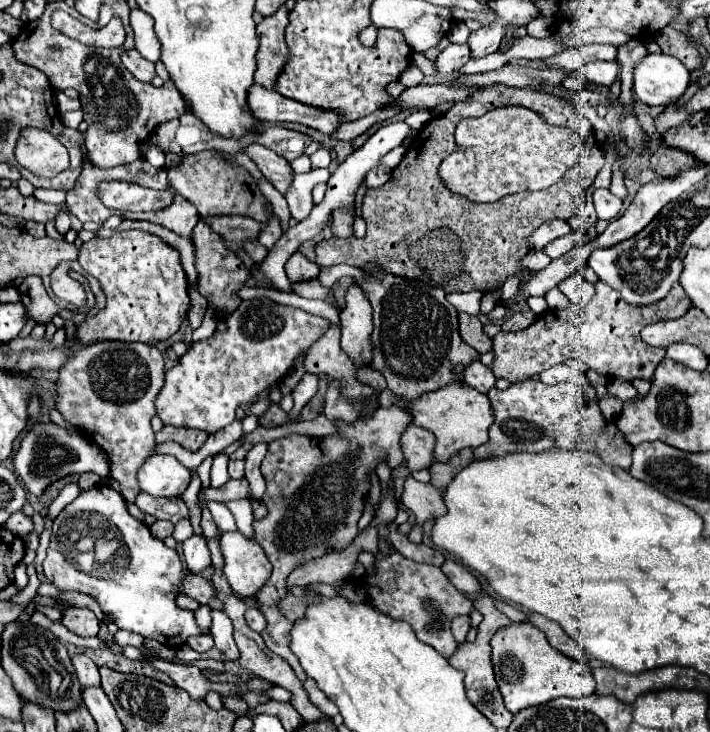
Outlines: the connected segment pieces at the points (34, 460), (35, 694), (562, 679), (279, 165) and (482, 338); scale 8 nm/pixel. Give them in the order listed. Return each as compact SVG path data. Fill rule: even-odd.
M32 421L26 435L20 441L20 447L14 451L12 455L12 463L14 463L14 471L18 475L18 479L26 485L28 493L40 497L54 481L66 477L66 475L74 475L74 473L98 473L100 477L108 477L110 475L110 465L108 459L104 455L104 451L88 437L84 437L84 433L76 431L76 429L64 429L52 421Z
M16 621L6 625L2 635L2 667L26 701L52 711L74 711L82 705L82 685L78 683L68 649L50 631L36 629L30 621L24 625Z
M528 621L512 623L496 633L492 639L492 663L506 709L514 715L526 707L542 705L558 697L584 697L594 691L594 677L588 663L564 657Z
M252 143L244 149L244 153L248 153L252 157L252 161L258 165L258 169L264 173L264 177L282 193L286 195L286 191L290 189L292 185L292 179L294 179L294 169L290 167L290 163L276 155L274 151L266 149L264 145L260 143Z
M460 313L460 315L458 315L458 321L460 321L460 337L462 337L470 347L474 347L478 353L488 353L488 351L492 351L492 339L482 333L482 323L478 321L476 315Z

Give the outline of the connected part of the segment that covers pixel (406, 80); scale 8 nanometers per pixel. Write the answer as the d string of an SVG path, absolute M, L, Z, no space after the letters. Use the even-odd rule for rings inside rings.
M412 63L412 65L402 73L400 83L402 83L404 87L416 87L416 85L420 85L420 83L422 83L422 79L424 79L422 71Z

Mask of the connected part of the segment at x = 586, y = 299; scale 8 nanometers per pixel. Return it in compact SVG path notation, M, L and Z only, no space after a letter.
M580 271L568 275L568 277L558 285L558 289L568 297L570 303L574 303L574 305L578 305L578 307L588 305L588 303L592 301L592 297L594 297L594 285L588 283Z

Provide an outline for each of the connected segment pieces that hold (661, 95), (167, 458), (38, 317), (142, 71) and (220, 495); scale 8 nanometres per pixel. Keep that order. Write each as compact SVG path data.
M648 53L634 71L634 93L646 105L670 105L690 85L690 71L664 53Z
M154 453L138 469L140 491L154 497L180 497L190 479L190 471L172 455Z
M29 276L28 279L24 279L22 285L28 285L26 287L26 293L24 293L24 307L28 311L28 317L32 317L36 323L50 323L54 315L60 315L62 319L70 319L75 324L82 323L86 320L86 314L83 313L66 313L62 311L60 307L54 305L54 301L48 297L44 285L42 285L42 279L38 276Z
M132 49L132 51L124 51L124 53L122 53L122 63L124 63L124 67L126 67L136 79L140 79L140 81L150 83L152 77L156 75L156 71L154 71L154 63L146 61L136 49Z
M230 479L224 487L212 489L208 487L204 491L204 501L208 499L252 499L252 491L246 479Z

